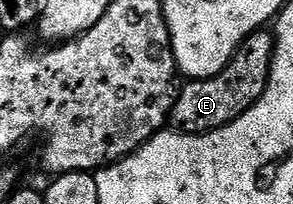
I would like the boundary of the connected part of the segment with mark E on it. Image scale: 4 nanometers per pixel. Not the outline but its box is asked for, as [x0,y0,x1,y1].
[170,30,276,135]

